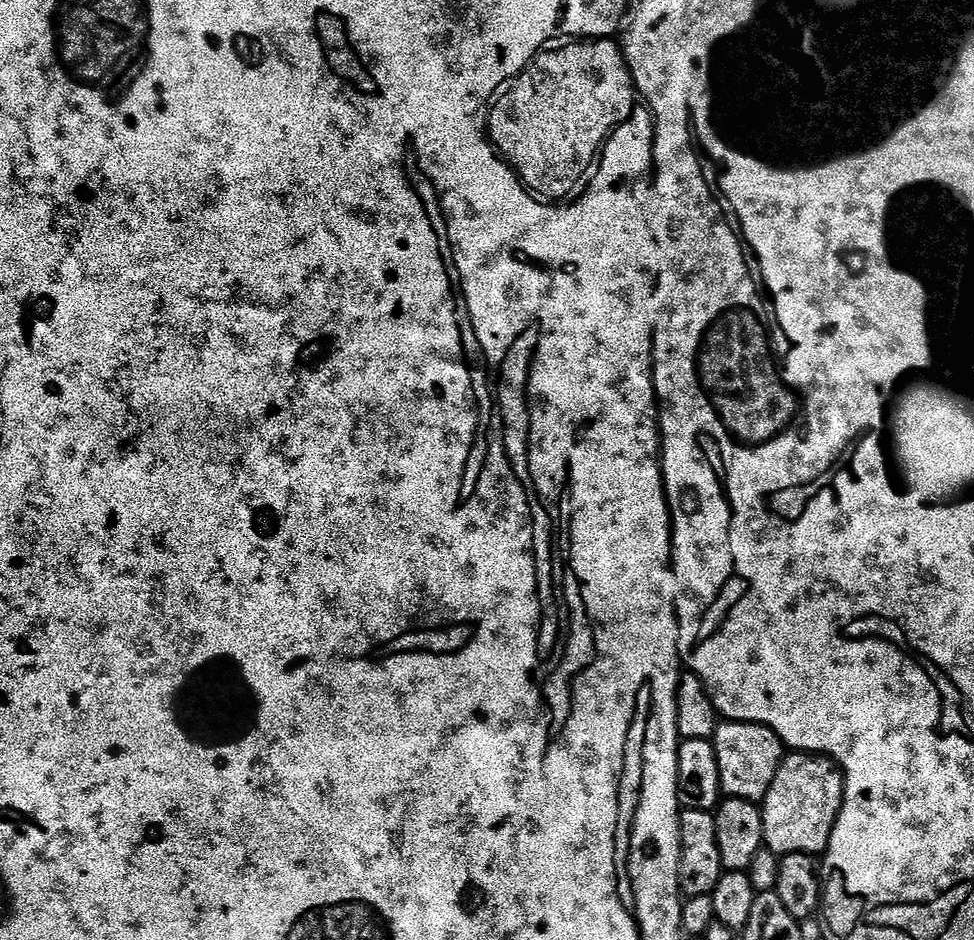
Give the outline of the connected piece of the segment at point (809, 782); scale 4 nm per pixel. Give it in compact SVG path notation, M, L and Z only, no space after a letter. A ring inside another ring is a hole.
M789 751L778 766L778 774L774 774L774 782L770 782L770 790L760 808L764 827L764 847L778 857L799 852L807 856L819 857L828 850L828 843L843 805L844 774L840 771L840 765L828 756L814 752Z

